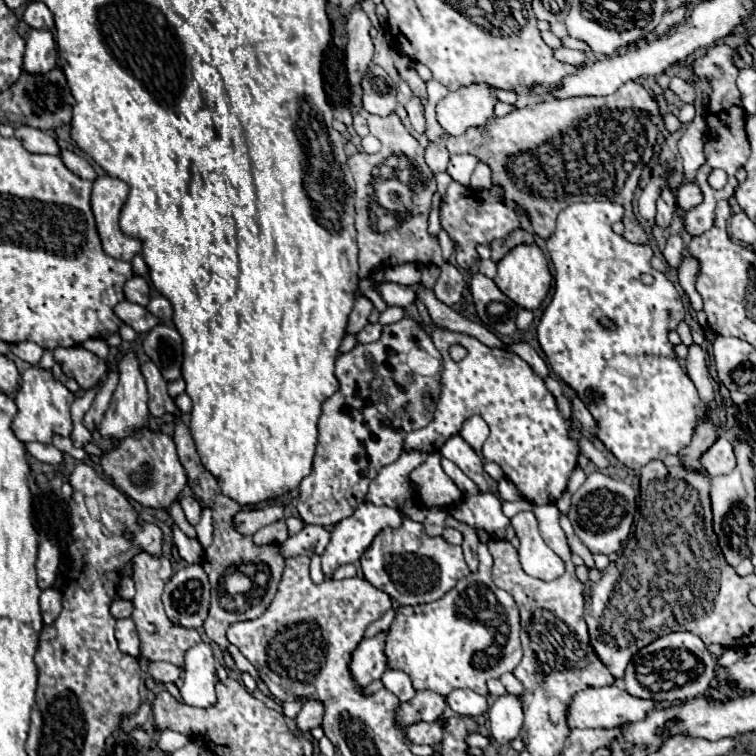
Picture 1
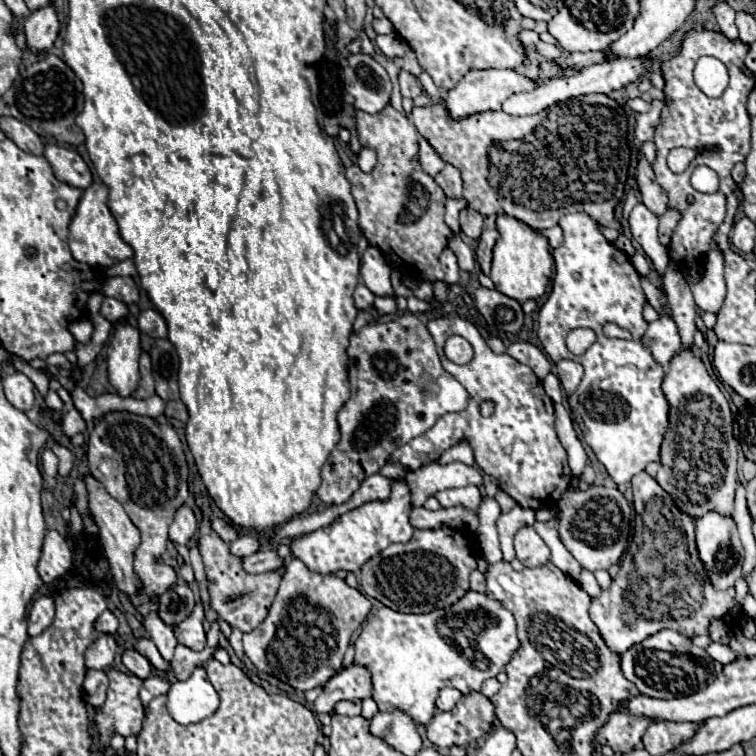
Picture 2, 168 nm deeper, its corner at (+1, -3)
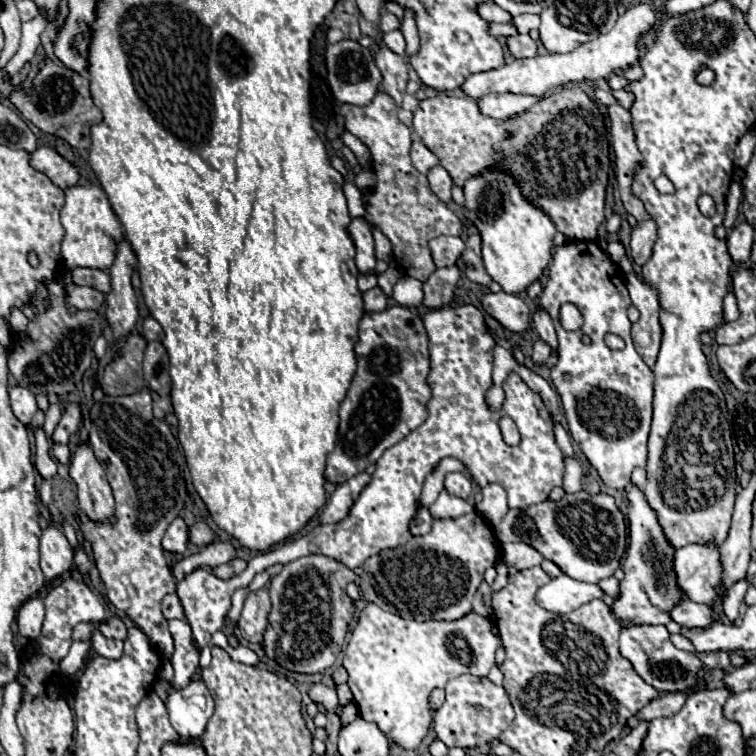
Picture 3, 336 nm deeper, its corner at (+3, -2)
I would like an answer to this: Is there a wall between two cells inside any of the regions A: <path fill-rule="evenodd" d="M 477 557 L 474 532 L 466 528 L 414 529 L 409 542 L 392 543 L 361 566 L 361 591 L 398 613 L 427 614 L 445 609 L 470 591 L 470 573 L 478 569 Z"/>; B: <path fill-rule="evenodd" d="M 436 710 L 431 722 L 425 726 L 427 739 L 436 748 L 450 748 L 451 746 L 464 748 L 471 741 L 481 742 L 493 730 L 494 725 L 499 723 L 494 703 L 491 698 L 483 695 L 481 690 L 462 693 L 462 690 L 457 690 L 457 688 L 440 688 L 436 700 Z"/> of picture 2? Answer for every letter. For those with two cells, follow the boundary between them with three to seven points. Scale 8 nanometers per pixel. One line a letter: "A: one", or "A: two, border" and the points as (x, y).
A: one
B: two, border (462, 693), (449, 710), (437, 711)

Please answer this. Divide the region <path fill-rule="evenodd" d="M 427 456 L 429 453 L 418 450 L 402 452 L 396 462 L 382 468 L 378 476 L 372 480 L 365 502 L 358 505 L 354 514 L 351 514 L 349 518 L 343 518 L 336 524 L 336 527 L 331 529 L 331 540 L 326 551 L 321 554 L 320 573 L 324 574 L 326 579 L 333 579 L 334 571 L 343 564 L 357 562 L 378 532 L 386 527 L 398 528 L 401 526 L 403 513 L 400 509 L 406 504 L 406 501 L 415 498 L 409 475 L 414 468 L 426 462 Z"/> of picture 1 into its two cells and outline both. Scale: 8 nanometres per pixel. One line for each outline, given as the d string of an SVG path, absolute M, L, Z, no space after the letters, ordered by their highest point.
M418 450L402 452L396 462L382 468L372 480L365 501L375 506L402 509L406 501L415 498L409 475L426 462L427 456L429 453Z
M368 501L359 504L349 518L343 518L341 522L336 524L336 527L331 529L331 540L326 548L326 551L321 554L322 564L320 573L326 576L326 579L333 579L334 571L340 566L347 563L357 562L363 556L366 548L373 542L374 537L378 532L381 532L386 527L398 528L402 523L401 510L391 508L391 506L375 506Z

